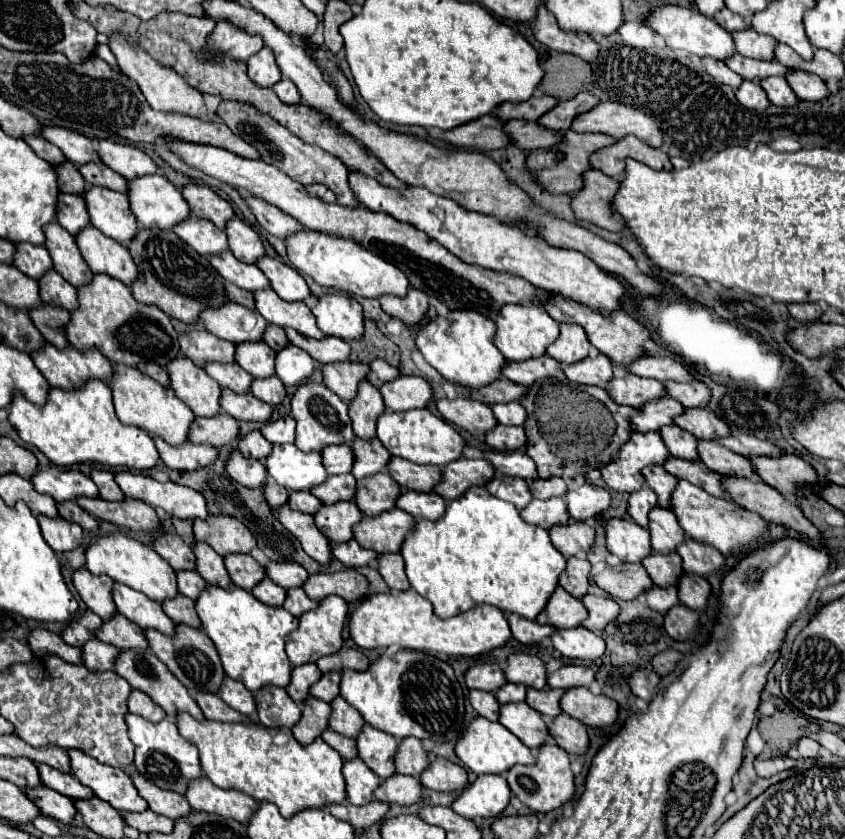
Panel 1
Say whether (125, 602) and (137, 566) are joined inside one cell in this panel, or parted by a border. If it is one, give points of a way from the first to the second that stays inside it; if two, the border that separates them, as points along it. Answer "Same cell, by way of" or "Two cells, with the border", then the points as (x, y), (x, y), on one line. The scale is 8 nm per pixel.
Two cells, with the border (115, 582), (123, 583), (136, 591), (140, 591), (140, 593), (144, 593), (150, 599), (161, 604)

